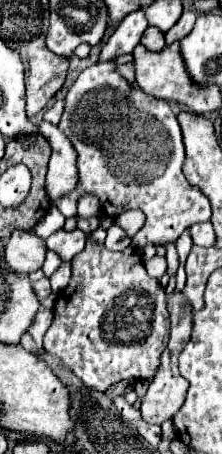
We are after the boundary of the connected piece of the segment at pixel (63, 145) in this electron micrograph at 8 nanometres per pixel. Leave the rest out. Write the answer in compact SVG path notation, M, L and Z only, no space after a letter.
M42 121L39 133L49 142L52 153L48 163L45 188L51 200L57 200L61 194L67 194L77 184L77 164L75 150L71 140L59 130L57 125Z

